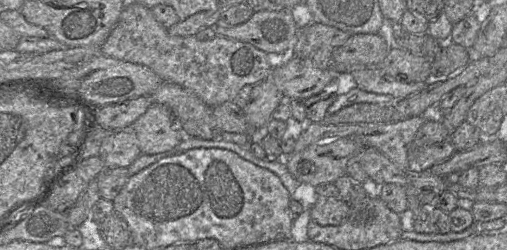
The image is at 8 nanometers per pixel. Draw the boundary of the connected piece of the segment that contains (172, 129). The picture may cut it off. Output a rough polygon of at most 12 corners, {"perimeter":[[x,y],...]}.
{"perimeter":[[154,103],[130,127],[141,154],[185,137],[172,112]]}

